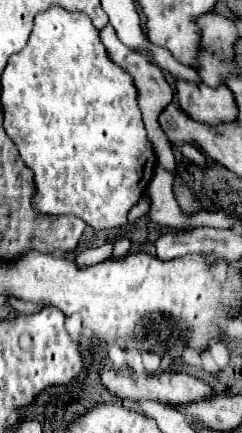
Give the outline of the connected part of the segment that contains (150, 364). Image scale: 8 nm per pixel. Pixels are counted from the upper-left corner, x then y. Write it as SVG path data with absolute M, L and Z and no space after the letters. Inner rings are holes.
M144 352L142 354L142 358L143 358L143 363L145 365L145 368L146 368L146 372L149 375L154 375L160 364L159 356L154 353Z

